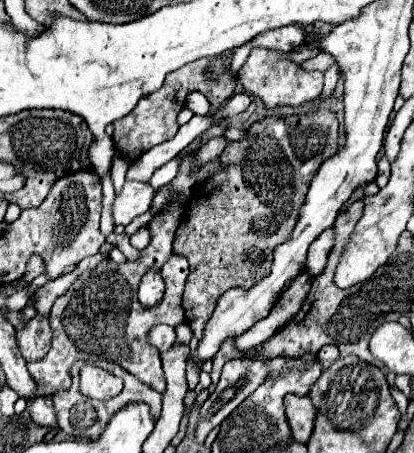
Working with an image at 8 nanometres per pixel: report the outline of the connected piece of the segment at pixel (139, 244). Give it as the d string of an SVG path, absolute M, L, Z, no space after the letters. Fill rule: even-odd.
M145 226L145 228L137 230L137 232L131 236L131 246L137 248L137 250L143 250L147 244L149 244L149 230L147 230L147 226Z

